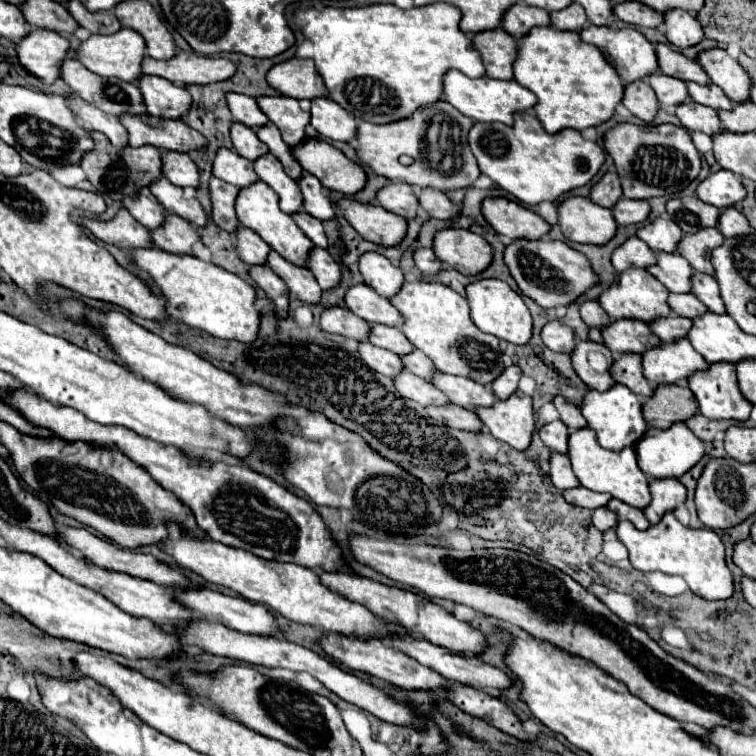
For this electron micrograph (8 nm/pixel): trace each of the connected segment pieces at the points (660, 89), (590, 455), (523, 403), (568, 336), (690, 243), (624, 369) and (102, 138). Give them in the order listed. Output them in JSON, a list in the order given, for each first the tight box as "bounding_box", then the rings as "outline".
[{"bounding_box":[645,74,689,106],"outline":[[[651,74],[645,82],[655,90],[661,106],[681,106],[689,100],[687,84],[683,80],[665,76],[665,74]]]},{"bounding_box":[569,428,651,510],"outline":[[[581,428],[569,436],[569,460],[573,464],[573,472],[579,478],[581,486],[593,492],[607,492],[613,498],[629,506],[635,506],[639,510],[649,506],[651,502],[649,478],[639,470],[633,448],[625,448],[621,452],[605,450],[599,446],[599,442],[595,442],[595,432],[591,428]]]},{"bounding_box":[475,390,535,452],"outline":[[[521,390],[507,400],[497,400],[497,404],[491,408],[479,408],[475,412],[497,440],[519,452],[529,448],[535,432],[535,416],[531,398]]]},{"bounding_box":[541,320,575,354],"outline":[[[559,320],[549,322],[543,330],[541,330],[541,338],[545,342],[545,346],[549,346],[553,352],[565,352],[571,354],[575,348],[575,332],[573,328],[565,326]]]},{"bounding_box":[677,228,723,274],"outline":[[[705,228],[699,230],[695,234],[687,234],[683,236],[683,240],[679,242],[677,252],[697,270],[697,272],[705,272],[705,274],[713,274],[713,266],[711,266],[711,250],[715,246],[723,244],[723,234],[717,228]]]},{"bounding_box":[611,354,653,398],"outline":[[[623,354],[619,360],[615,360],[611,368],[611,376],[615,382],[625,384],[633,394],[649,398],[653,394],[651,384],[643,378],[643,368],[639,366],[639,354]]]},{"bounding_box":[81,132,163,202],"outline":[[[91,132],[91,136],[95,140],[95,150],[87,152],[83,156],[81,168],[85,170],[87,180],[97,188],[97,192],[111,196],[111,200],[123,202],[123,198],[127,198],[127,196],[135,198],[135,194],[139,194],[139,188],[151,186],[163,174],[163,170],[161,170],[161,150],[159,148],[155,148],[155,146],[127,148],[127,150],[123,150],[121,156],[117,156],[115,148],[111,146],[111,142],[107,140],[105,134]]]}]

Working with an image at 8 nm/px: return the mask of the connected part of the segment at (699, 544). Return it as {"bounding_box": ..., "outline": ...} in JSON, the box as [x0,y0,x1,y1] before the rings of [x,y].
{"bounding_box":[615,512,733,600],"outline":[[[667,512],[657,526],[651,526],[645,532],[637,530],[627,520],[619,520],[615,532],[627,546],[629,562],[633,568],[641,572],[665,572],[683,576],[689,588],[705,600],[727,600],[733,596],[733,574],[725,564],[723,542],[713,530],[687,528],[671,512]]]}

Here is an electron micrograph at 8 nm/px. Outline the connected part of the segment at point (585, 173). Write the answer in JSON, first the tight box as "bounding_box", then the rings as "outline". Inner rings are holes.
{"bounding_box":[469,112,605,206],"outline":[[[527,112],[515,114],[515,126],[475,122],[469,132],[469,146],[481,174],[489,176],[503,190],[529,206],[537,206],[543,200],[555,202],[569,190],[589,184],[605,162],[605,152],[599,144],[585,140],[577,130],[543,134],[539,120]]]}

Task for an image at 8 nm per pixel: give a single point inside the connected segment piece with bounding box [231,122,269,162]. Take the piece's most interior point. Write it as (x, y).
(245, 140)

